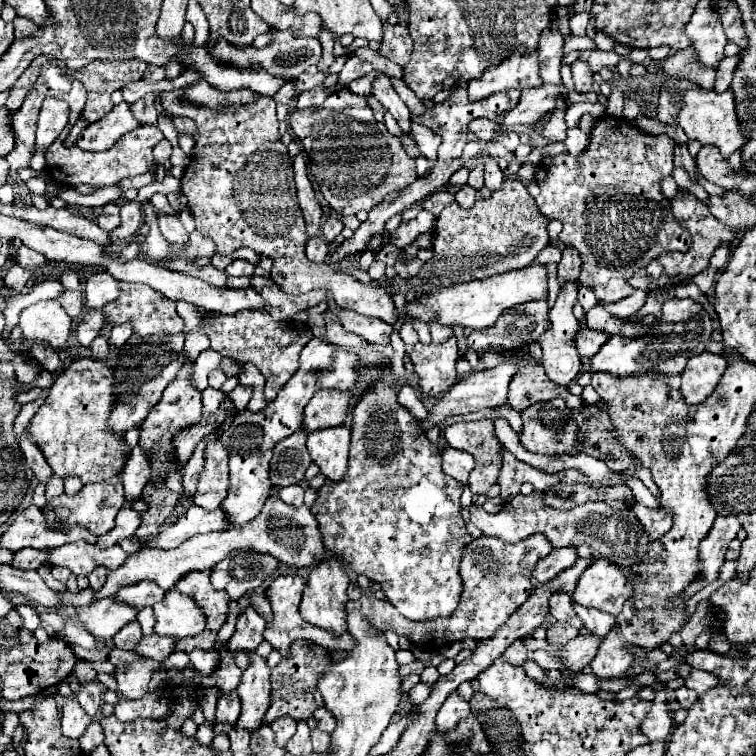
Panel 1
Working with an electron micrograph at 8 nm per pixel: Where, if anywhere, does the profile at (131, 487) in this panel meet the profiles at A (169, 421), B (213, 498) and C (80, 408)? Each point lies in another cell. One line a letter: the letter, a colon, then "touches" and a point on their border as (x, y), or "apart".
A: touches (148, 458)
B: apart
C: touches (126, 462)

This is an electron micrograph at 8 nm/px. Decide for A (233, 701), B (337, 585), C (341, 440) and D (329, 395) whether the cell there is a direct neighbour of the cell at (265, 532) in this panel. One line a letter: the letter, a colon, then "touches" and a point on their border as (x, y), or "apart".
A: apart
B: touches (319, 562)
C: apart
D: apart

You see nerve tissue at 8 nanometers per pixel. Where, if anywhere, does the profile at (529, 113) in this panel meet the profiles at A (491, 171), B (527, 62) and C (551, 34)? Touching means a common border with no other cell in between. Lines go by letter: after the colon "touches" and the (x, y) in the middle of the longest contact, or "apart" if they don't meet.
A: apart
B: touches (533, 87)
C: touches (553, 83)

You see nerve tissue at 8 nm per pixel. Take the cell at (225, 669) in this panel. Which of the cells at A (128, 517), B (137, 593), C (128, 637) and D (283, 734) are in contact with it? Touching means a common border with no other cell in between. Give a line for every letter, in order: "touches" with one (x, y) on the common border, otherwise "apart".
A: apart
B: apart
C: apart
D: apart

